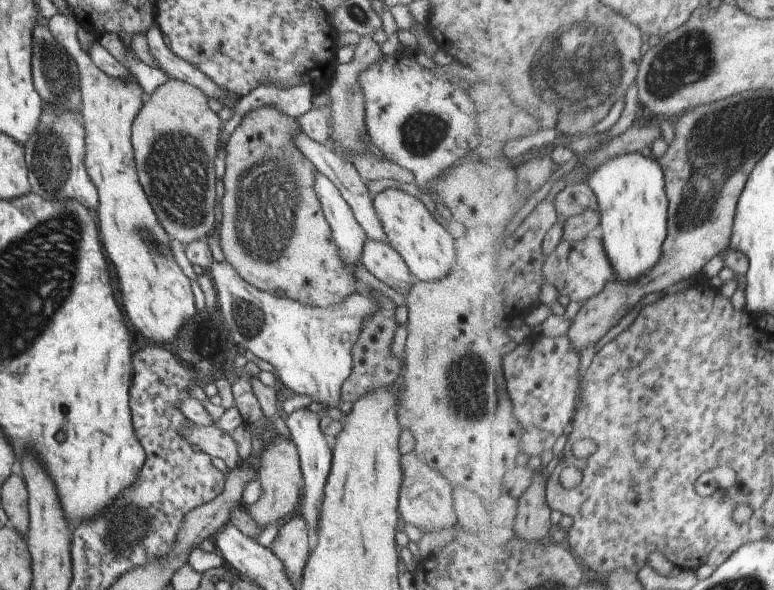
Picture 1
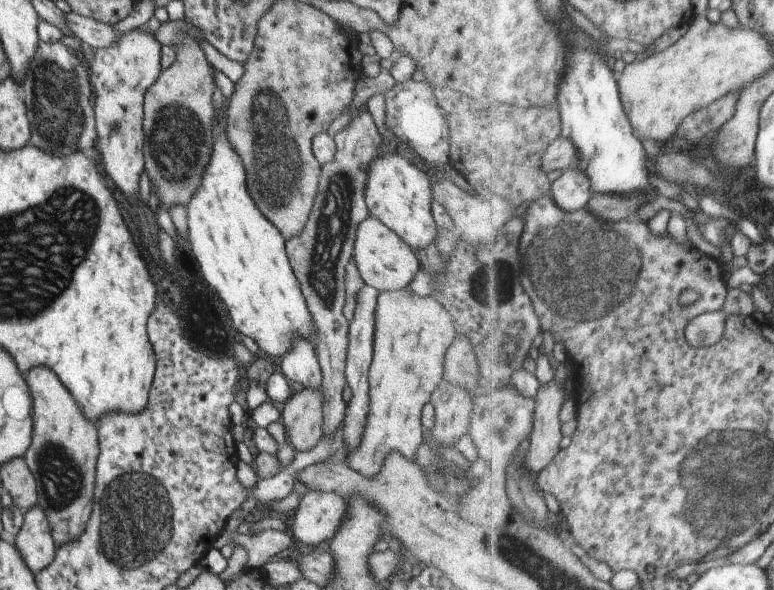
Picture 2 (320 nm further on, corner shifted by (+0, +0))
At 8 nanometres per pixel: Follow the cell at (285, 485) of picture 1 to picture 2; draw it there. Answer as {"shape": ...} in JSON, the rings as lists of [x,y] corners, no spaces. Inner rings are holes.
{"shape":[[[322,387],[295,389],[283,404],[279,422],[295,450],[313,448],[322,436]]]}

